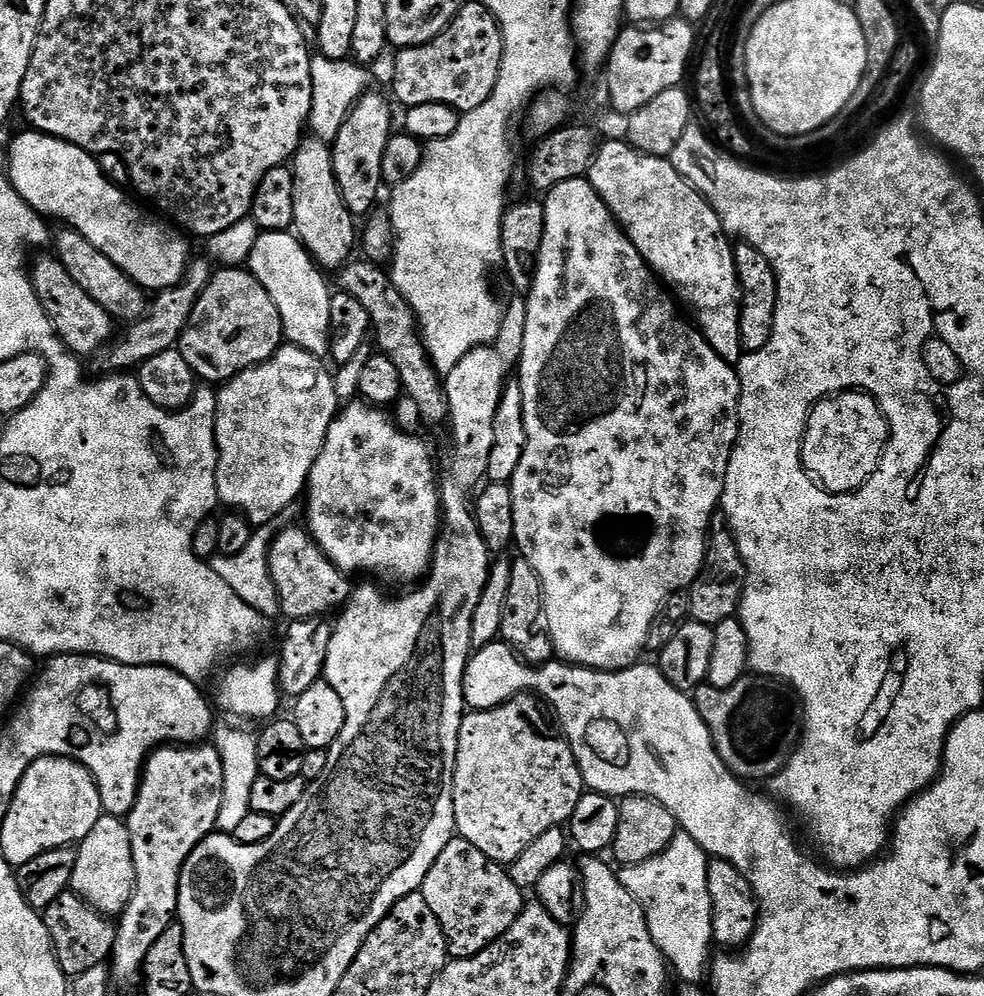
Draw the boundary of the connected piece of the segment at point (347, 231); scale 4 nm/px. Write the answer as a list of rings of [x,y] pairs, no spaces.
[[[305,138],[301,140],[300,148],[296,151],[290,167],[294,178],[294,222],[292,228],[304,243],[304,249],[309,252],[321,269],[339,270],[353,259],[352,251],[358,248],[358,226],[356,230],[357,221],[346,206],[346,202],[342,202],[342,194],[338,190],[338,182],[332,165],[332,149],[323,140]]]

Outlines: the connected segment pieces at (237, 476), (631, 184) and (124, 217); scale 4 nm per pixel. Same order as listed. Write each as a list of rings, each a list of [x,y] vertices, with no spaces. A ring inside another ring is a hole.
[[[285,342],[281,344],[280,349],[266,362],[262,362],[253,368],[247,368],[245,372],[240,372],[234,379],[227,381],[227,383],[215,393],[214,425],[216,427],[216,449],[218,450],[218,466],[216,467],[218,501],[223,507],[225,504],[228,510],[235,510],[253,526],[267,524],[272,519],[277,518],[278,514],[280,514],[282,510],[285,510],[286,506],[290,506],[291,503],[299,501],[301,497],[305,495],[310,470],[314,466],[318,454],[322,454],[322,446],[326,442],[326,434],[330,430],[332,419],[336,417],[337,411],[342,404],[335,394],[333,373],[331,371],[327,372],[327,370],[324,369],[324,363],[325,361],[321,359],[321,357],[310,354],[298,346]]]
[[[624,138],[608,140],[605,144],[603,141],[597,147],[586,179],[592,183],[594,190],[598,190],[602,202],[606,202],[610,214],[627,234],[628,241],[636,247],[638,254],[642,254],[649,268],[665,285],[673,284],[681,288],[679,303],[696,315],[695,327],[704,335],[714,354],[728,364],[739,365],[745,350],[740,337],[740,283],[732,257],[734,248],[720,224],[718,214],[708,205],[703,194],[697,192],[686,177],[678,174],[671,159],[642,154]]]
[[[27,131],[21,136],[14,137],[12,145],[6,149],[8,177],[14,190],[18,190],[20,197],[35,212],[39,212],[49,221],[61,220],[59,223],[63,227],[82,234],[82,238],[86,238],[90,246],[102,250],[102,254],[106,254],[106,258],[110,258],[114,266],[122,269],[135,284],[139,284],[145,290],[175,288],[185,279],[190,263],[188,244],[183,240],[185,237],[175,227],[169,226],[163,219],[160,221],[147,216],[138,205],[131,204],[127,194],[124,193],[125,189],[121,185],[111,184],[104,177],[100,169],[100,161],[93,153],[82,150],[65,140],[47,136],[44,132]]]

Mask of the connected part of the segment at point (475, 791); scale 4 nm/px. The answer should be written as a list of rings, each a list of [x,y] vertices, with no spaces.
[[[521,694],[507,700],[505,704],[500,704],[496,708],[491,708],[485,712],[469,711],[464,717],[460,733],[458,734],[458,754],[456,755],[456,769],[454,770],[454,786],[452,787],[452,797],[454,798],[454,818],[456,819],[456,832],[459,839],[470,842],[474,846],[478,846],[478,850],[482,850],[482,854],[486,854],[491,860],[495,860],[497,864],[510,866],[522,855],[523,852],[530,847],[538,838],[542,838],[542,834],[546,834],[546,830],[551,828],[559,828],[567,825],[572,819],[574,810],[578,806],[580,797],[584,795],[586,789],[584,787],[584,779],[580,773],[578,762],[574,758],[572,748],[563,735],[558,734],[554,727],[553,721],[544,717],[545,709],[542,707],[541,701],[532,694]]]

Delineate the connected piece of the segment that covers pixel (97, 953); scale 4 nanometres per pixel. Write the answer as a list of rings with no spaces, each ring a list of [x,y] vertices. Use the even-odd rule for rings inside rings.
[[[69,890],[58,894],[58,898],[43,909],[42,915],[46,930],[50,930],[50,942],[58,958],[58,966],[65,976],[75,978],[86,974],[86,970],[94,970],[94,966],[104,964],[111,957],[116,941],[116,924],[90,907],[75,892]]]

